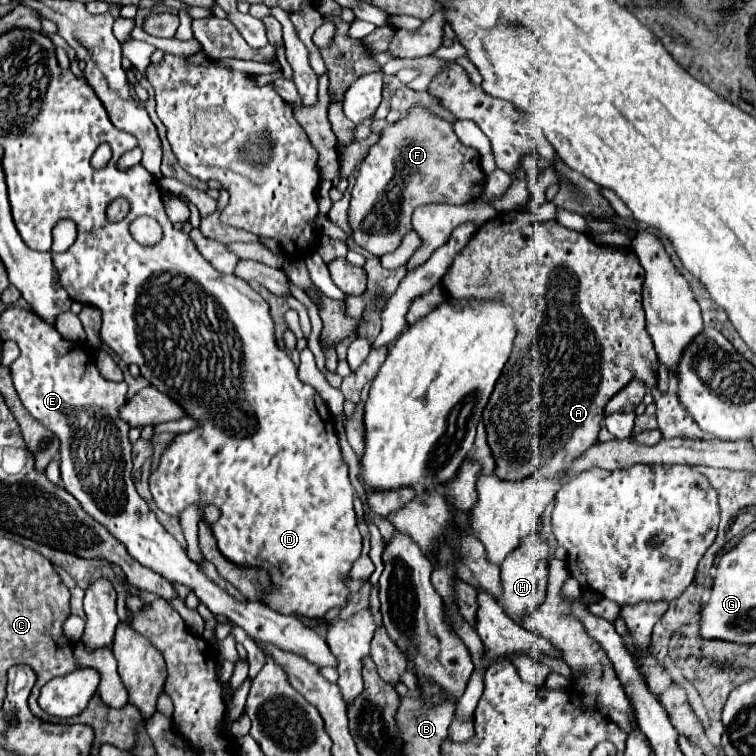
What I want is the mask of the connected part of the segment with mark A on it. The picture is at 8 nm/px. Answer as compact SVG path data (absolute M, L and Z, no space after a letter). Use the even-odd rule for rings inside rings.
M509 211L481 225L443 275L443 293L445 297L449 293L453 301L503 301L513 309L517 325L513 351L483 411L497 477L523 481L533 473L535 477L559 475L597 443L603 409L613 395L633 379L645 383L647 389L657 385L659 359L645 331L645 311L641 303L645 269L637 261L637 255L631 253L627 245L597 245L587 233L567 229L557 221L527 223L527 211Z

